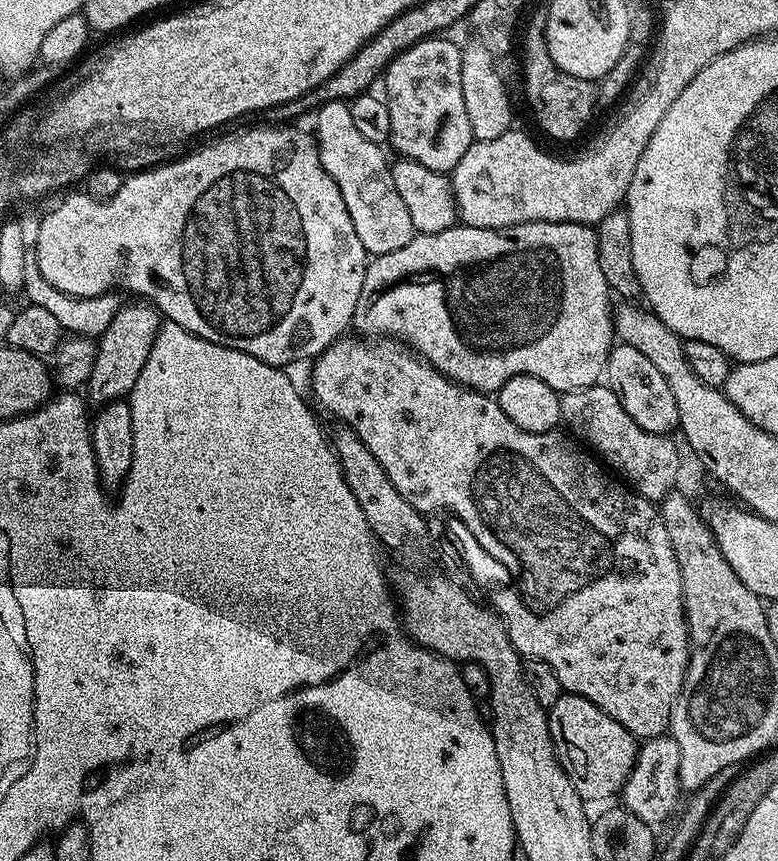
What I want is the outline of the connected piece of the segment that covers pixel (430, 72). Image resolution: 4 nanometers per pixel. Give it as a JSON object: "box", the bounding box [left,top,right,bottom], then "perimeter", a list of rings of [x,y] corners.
{"box":[382,38,474,173],"perimeter":[[[448,38],[419,40],[402,54],[398,54],[388,64],[382,77],[383,95],[390,110],[391,147],[400,151],[405,160],[413,160],[435,172],[451,173],[458,166],[462,154],[474,143],[470,130],[470,118],[466,118],[466,98],[462,98],[462,48],[451,44]]]}

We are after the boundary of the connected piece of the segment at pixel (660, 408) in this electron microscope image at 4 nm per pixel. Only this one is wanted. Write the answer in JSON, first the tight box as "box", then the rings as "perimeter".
{"box":[606,343,680,436],"perimeter":[[[617,343],[608,355],[606,380],[622,406],[626,406],[626,414],[630,414],[630,418],[634,418],[642,430],[650,430],[659,436],[668,436],[672,431],[677,431],[680,419],[674,394],[670,394],[666,378],[662,378],[662,373],[650,363],[646,354],[634,350],[634,346]]]}

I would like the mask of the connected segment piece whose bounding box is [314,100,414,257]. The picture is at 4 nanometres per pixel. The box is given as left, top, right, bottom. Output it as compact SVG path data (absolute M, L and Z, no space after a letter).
M345 101L321 104L314 119L314 139L320 152L320 164L326 174L334 178L342 194L342 202L346 202L350 222L354 222L354 230L369 257L402 250L402 246L412 240L414 229L406 205L402 198L398 198L398 190L394 190L390 160L384 157L385 149L374 142L366 142L366 138L358 134Z

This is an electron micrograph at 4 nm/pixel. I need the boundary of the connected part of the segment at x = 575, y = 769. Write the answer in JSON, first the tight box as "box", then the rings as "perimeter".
{"box":[547,695,637,802],"perimeter":[[[561,695],[552,708],[547,709],[548,725],[554,742],[554,750],[560,759],[562,770],[574,782],[574,790],[586,802],[608,800],[623,789],[636,762],[637,737],[622,722],[614,722],[594,702],[581,696]]]}

